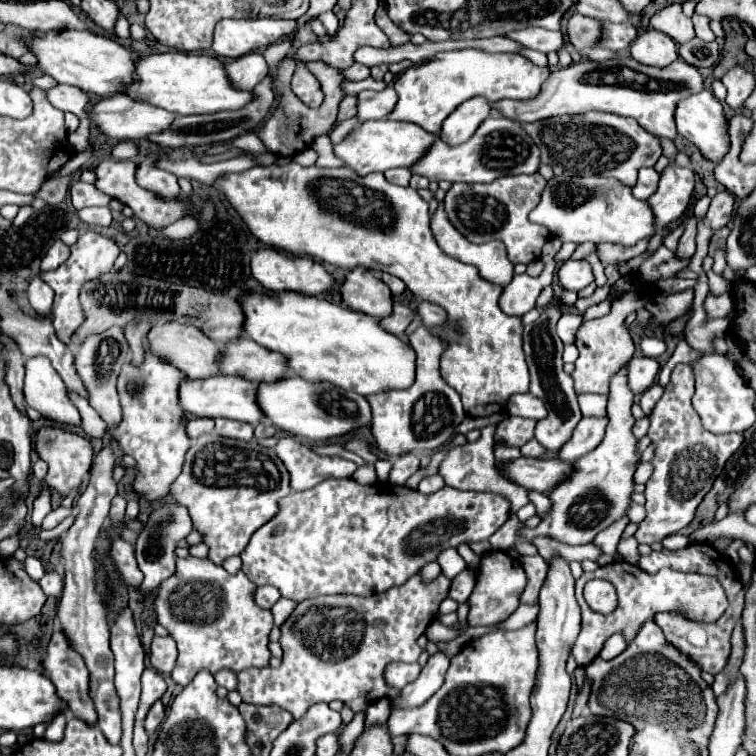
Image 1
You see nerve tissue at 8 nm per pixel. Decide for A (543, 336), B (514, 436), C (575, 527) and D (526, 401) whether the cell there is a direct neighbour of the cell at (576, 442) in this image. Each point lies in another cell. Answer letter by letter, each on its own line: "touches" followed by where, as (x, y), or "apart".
A: touches (571, 435)
B: apart
C: touches (599, 443)
D: apart

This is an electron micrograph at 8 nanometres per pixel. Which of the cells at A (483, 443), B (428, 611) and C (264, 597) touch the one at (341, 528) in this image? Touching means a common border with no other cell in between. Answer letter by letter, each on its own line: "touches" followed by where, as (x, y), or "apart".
A: touches (483, 491)
B: touches (358, 595)
C: touches (273, 586)

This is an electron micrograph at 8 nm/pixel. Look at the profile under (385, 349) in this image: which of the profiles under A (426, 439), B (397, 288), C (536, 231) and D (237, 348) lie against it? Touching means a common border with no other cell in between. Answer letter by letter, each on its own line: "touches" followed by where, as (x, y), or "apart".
A: touches (414, 378)
B: apart
C: apart
D: touches (270, 350)

